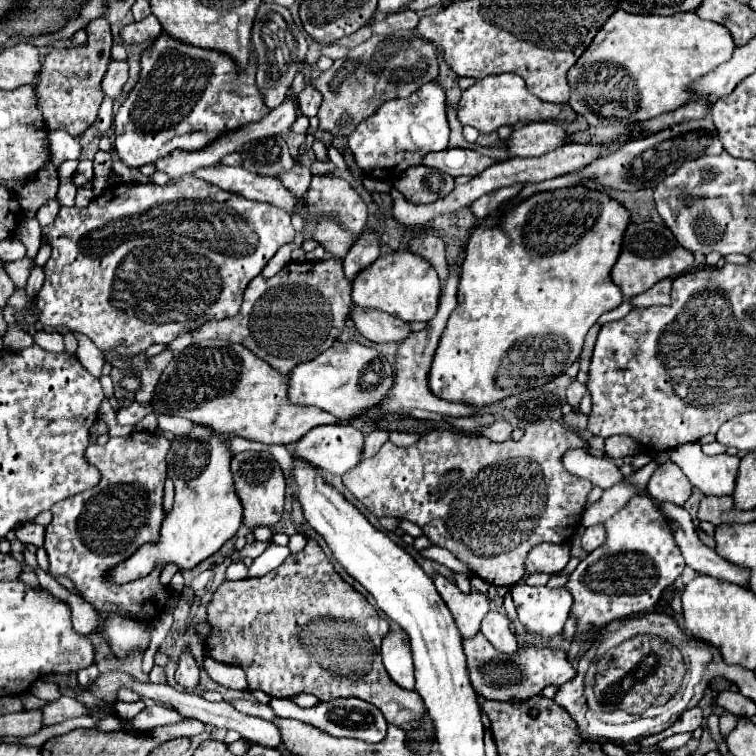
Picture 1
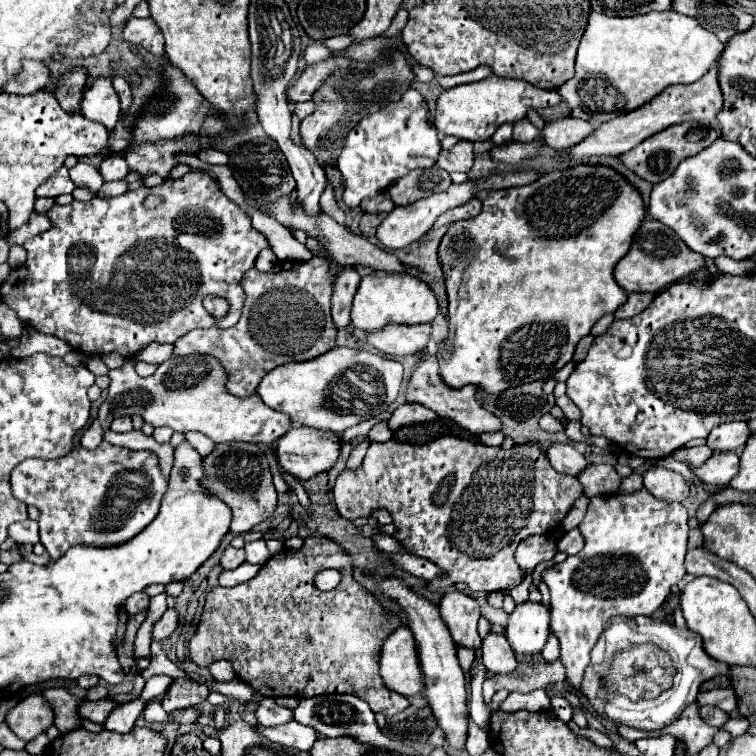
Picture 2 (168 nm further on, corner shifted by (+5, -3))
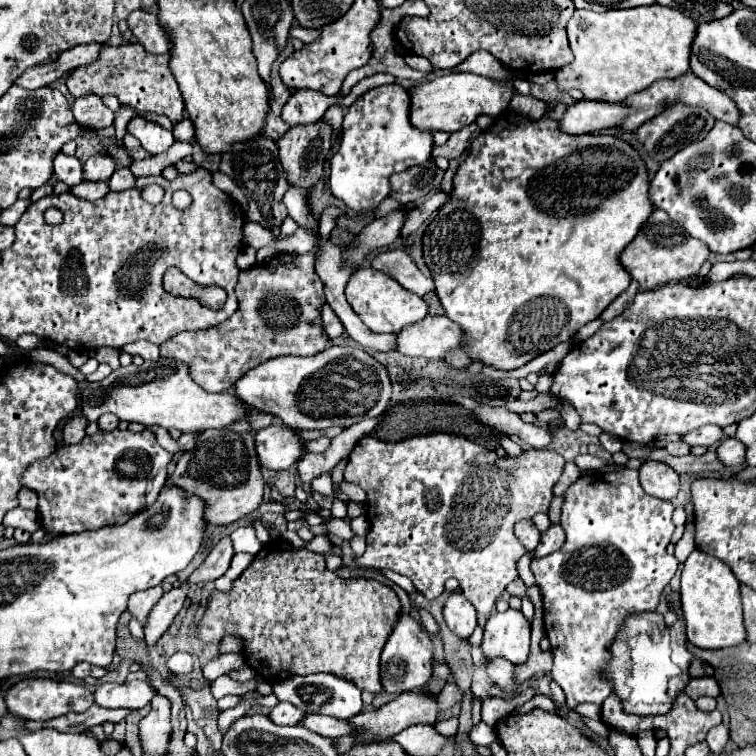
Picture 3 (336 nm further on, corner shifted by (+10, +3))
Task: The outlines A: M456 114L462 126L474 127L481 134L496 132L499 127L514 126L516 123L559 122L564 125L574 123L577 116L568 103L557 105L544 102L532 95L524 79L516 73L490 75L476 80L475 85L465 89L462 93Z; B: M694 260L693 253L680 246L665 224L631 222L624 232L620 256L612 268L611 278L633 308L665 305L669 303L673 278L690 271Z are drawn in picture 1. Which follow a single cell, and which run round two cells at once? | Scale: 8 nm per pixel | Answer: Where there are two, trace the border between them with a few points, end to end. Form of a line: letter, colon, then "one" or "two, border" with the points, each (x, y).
A: one
B: two, border (672, 278), (666, 276), (658, 280), (644, 292), (636, 294), (629, 300)

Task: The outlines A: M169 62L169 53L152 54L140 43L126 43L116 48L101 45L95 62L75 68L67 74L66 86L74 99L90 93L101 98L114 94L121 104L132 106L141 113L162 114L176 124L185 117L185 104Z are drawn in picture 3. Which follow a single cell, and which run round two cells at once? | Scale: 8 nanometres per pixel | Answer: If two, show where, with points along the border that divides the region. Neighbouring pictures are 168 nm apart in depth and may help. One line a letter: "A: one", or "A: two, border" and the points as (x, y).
A: one

